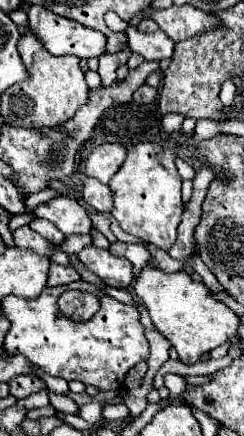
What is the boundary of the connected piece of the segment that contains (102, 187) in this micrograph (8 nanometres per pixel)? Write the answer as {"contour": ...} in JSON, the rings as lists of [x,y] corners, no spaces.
{"contour":[[[87,177],[83,181],[83,197],[85,201],[95,207],[97,211],[111,211],[113,209],[113,199],[111,199],[111,189],[109,185],[101,183],[99,179]]]}

